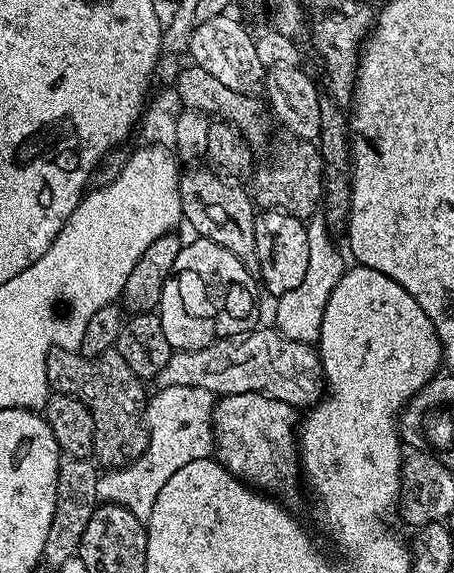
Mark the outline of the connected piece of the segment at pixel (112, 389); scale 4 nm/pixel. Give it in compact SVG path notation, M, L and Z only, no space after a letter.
M54 348L47 352L45 375L50 391L72 394L91 412L91 420L95 420L93 458L102 467L127 466L142 458L149 443L149 425L145 422L146 383L127 368L127 360L121 354L110 352L88 358L76 350Z

